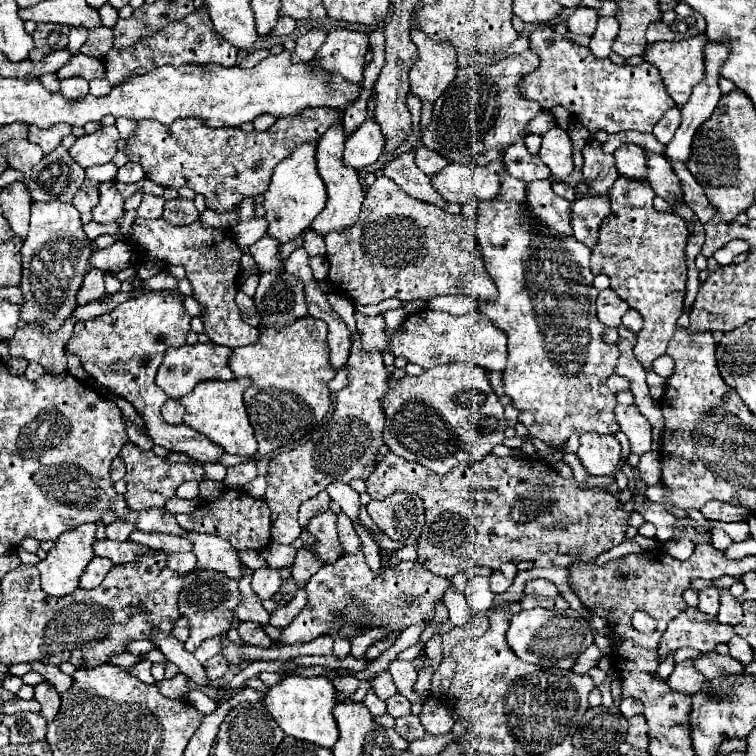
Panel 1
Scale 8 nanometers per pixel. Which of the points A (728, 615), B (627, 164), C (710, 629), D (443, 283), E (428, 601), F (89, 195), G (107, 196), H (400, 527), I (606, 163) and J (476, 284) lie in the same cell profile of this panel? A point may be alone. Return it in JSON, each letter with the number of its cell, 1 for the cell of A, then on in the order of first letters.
{"A":1,"B":2,"C":3,"D":4,"E":5,"F":6,"G":7,"H":8,"I":9,"J":4}

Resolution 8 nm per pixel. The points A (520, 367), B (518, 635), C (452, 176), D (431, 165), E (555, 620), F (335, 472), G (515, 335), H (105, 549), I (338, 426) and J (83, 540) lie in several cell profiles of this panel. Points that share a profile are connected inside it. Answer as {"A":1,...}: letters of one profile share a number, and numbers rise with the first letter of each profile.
{"A":1,"B":2,"C":3,"D":4,"E":2,"F":5,"G":1,"H":6,"I":5,"J":7}

